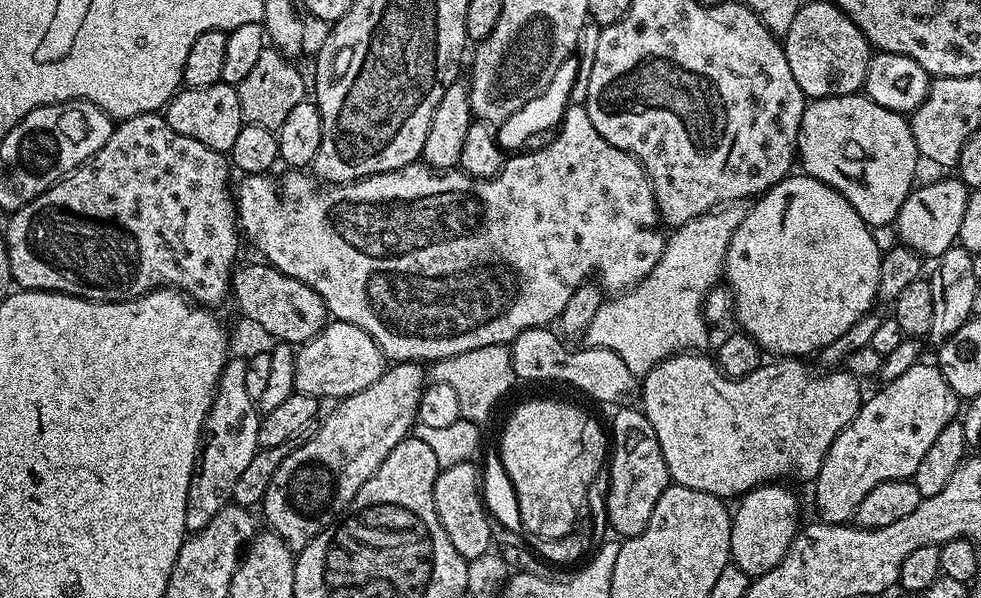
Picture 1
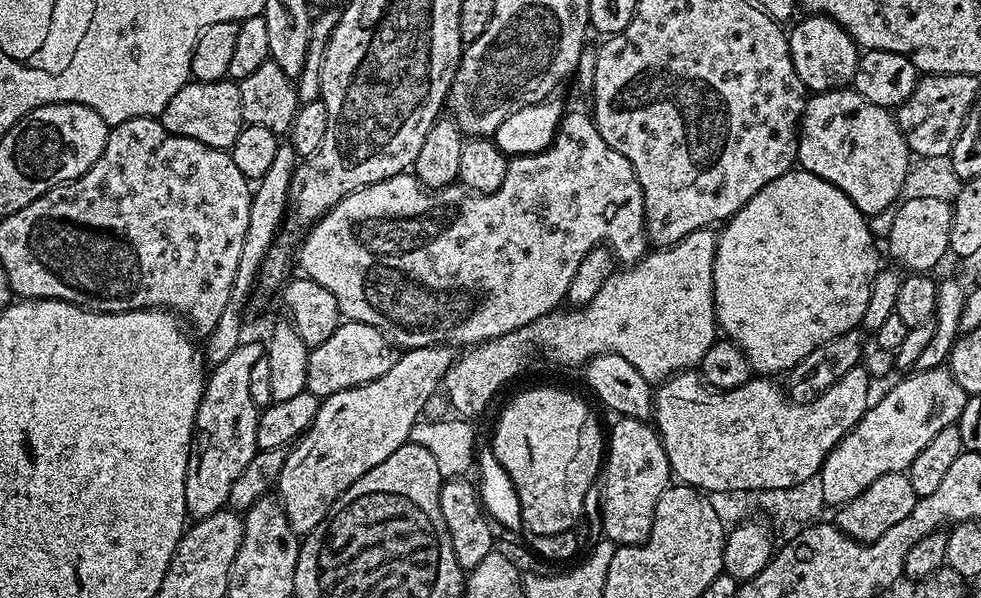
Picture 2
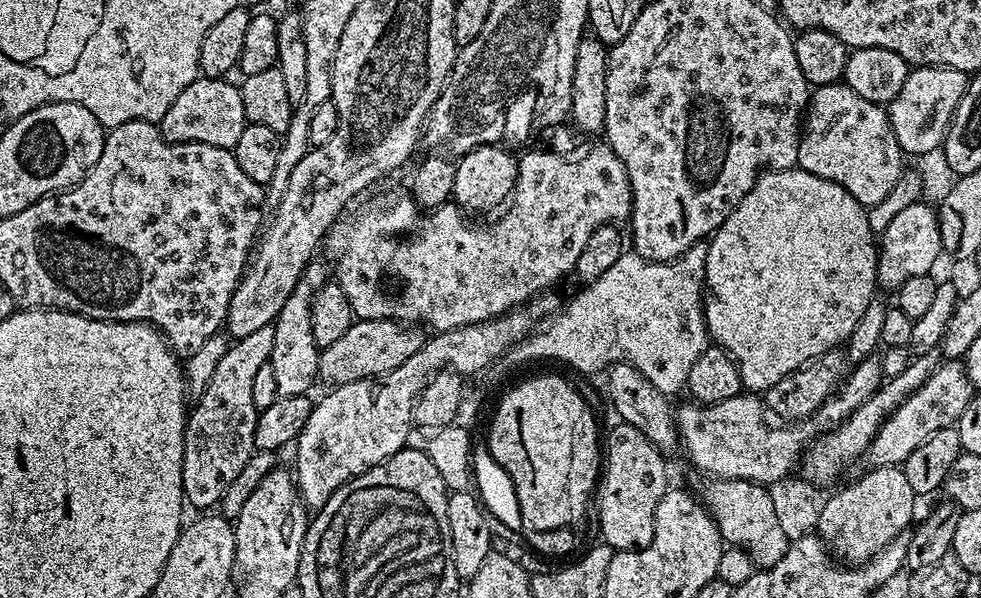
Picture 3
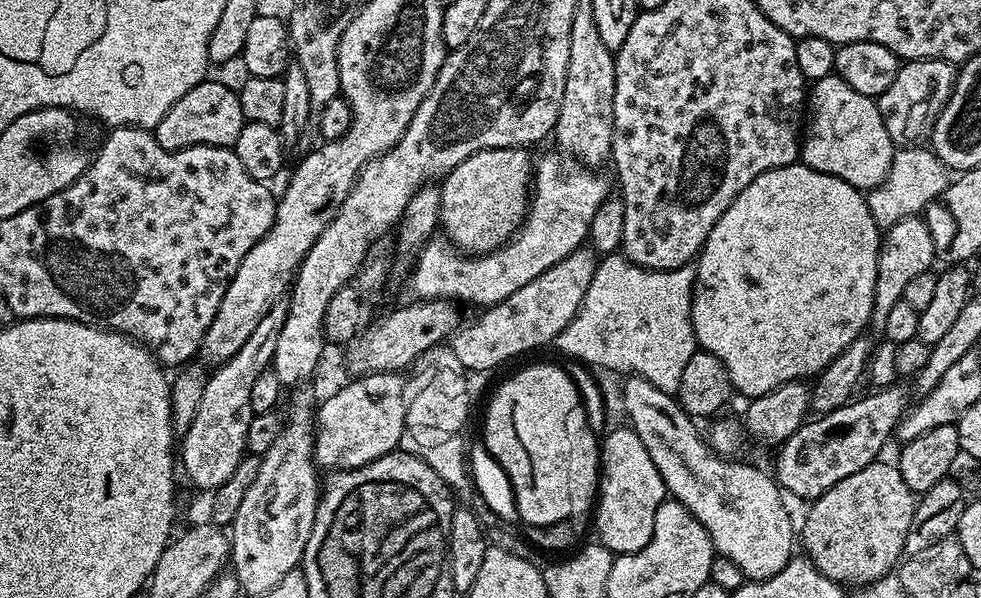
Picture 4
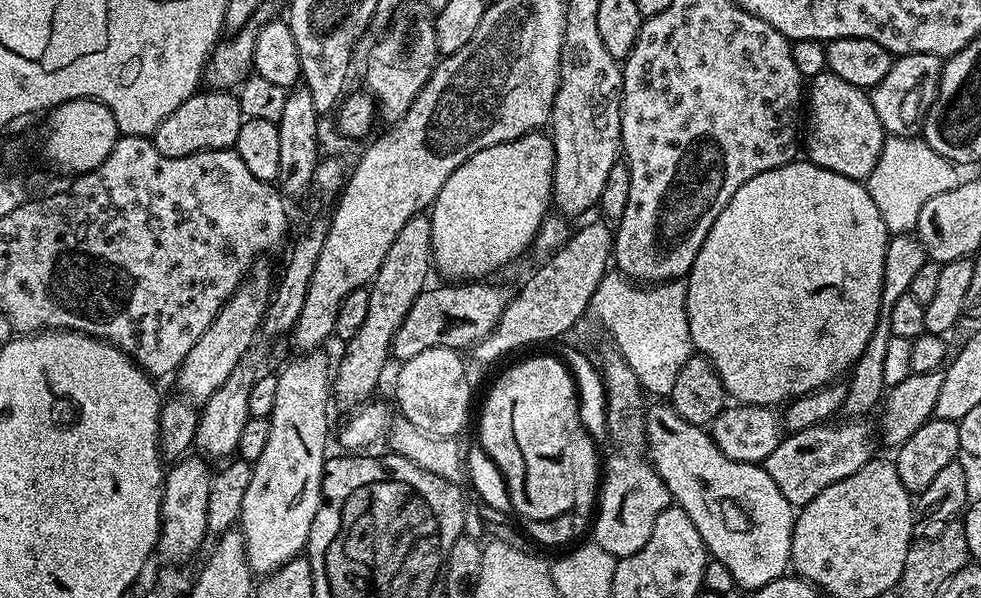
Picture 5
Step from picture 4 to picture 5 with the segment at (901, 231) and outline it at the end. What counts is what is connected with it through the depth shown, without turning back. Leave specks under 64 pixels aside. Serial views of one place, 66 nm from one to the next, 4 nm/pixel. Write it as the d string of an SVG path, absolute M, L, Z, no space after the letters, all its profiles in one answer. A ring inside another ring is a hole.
M905 234L903 236L892 236L886 246L886 258L884 259L884 273L882 274L882 298L880 299L880 313L878 314L878 322L874 322L874 334L870 334L870 342L866 342L866 350L862 350L862 354L856 359L854 367L851 369L850 377L847 381L848 393L846 394L846 402L844 403L843 415L848 418L864 418L864 415L871 410L872 407L881 403L882 397L886 392L886 385L882 378L882 361L886 358L886 350L890 347L890 338L893 336L890 330L890 309L894 307L894 302L898 302L898 298L902 298L902 294L906 294L910 290L910 281L918 275L918 270L922 270L922 266L926 262L924 248L920 245L915 235Z

